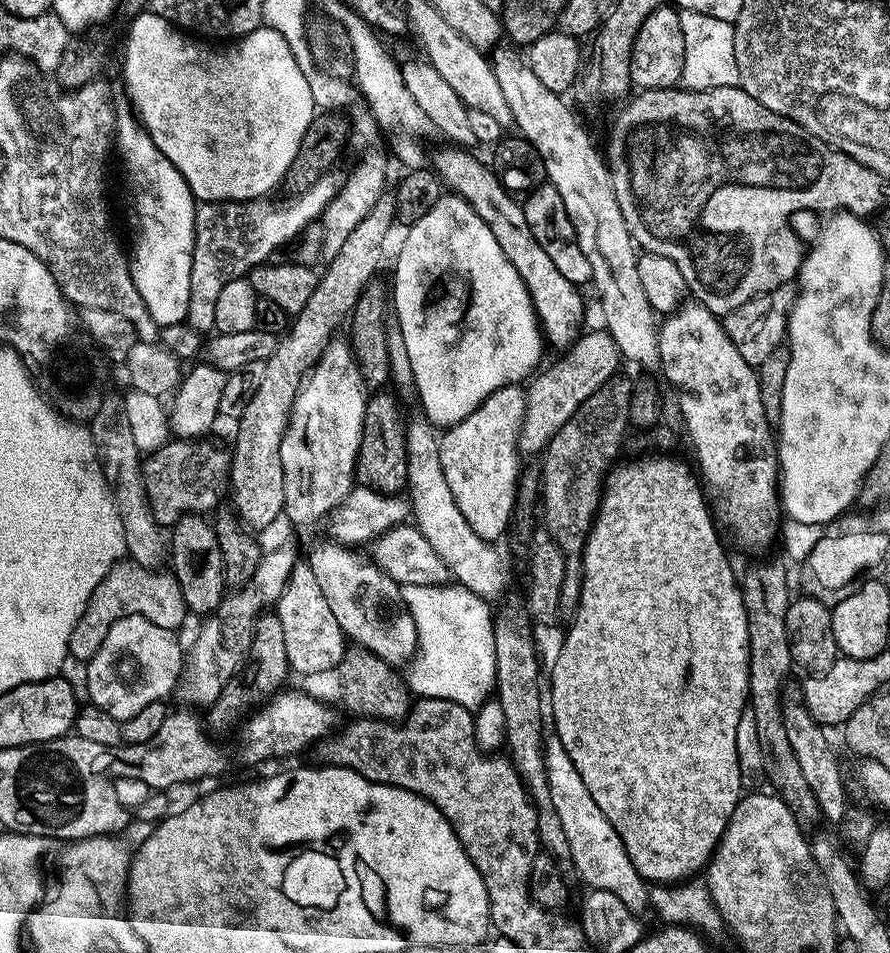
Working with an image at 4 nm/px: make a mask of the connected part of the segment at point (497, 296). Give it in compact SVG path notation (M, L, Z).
M441 195L440 200L431 206L422 218L414 222L404 234L404 245L401 246L400 253L396 256L396 281L391 281L390 284L394 320L402 330L402 342L406 342L406 354L410 354L410 370L414 370L414 382L416 383L414 392L415 395L420 395L420 404L424 407L423 415L429 424L437 429L447 430L458 422L462 422L462 418L474 414L474 410L478 410L478 406L482 406L482 402L486 398L490 398L490 394L494 394L498 389L516 386L527 381L541 367L540 355L543 354L544 348L546 349L546 341L542 335L540 322L536 318L532 299L518 270L514 270L514 266L510 266L510 258L506 258L506 254L502 254L502 246L498 246L494 234L490 234L490 226L486 226L486 222L482 222L482 218L478 218L478 214L474 214L472 207L461 196Z

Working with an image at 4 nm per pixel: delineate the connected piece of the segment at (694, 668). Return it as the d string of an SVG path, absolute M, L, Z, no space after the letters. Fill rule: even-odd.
M653 455L632 460L629 464L617 463L606 477L600 509L596 511L592 531L582 545L584 560L580 577L580 605L576 607L575 616L571 617L569 624L572 625L564 636L564 645L552 664L550 724L556 727L555 739L566 746L570 762L574 762L578 774L582 774L586 790L590 790L594 802L598 802L598 810L602 810L610 826L618 830L618 838L622 838L626 854L630 854L630 862L636 867L638 875L653 885L671 886L707 869L716 847L720 845L720 835L726 830L742 795L738 766L738 718L742 718L748 704L748 619L738 572L736 576L724 553L724 544L712 525L708 504L700 493L701 481L697 473L692 473L682 461L675 460L675 455Z

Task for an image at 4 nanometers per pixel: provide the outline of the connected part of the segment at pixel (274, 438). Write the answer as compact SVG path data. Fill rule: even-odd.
M385 190L378 198L378 202L374 202L370 214L366 214L366 218L362 218L362 222L358 222L358 227L346 237L342 250L338 250L338 254L331 256L323 265L324 272L322 268L316 281L314 294L310 294L306 306L302 306L302 310L291 321L288 331L279 337L274 354L270 354L270 358L264 361L262 382L258 385L254 398L250 398L250 406L246 406L246 410L240 415L235 425L235 428L237 427L236 448L231 449L230 500L232 496L232 504L236 507L234 512L240 523L253 533L260 534L263 528L268 528L276 519L281 519L284 510L284 475L282 474L280 447L282 438L286 434L294 398L298 394L300 383L304 381L308 369L316 365L317 358L323 354L326 346L339 333L336 331L339 330L340 323L343 320L345 323L349 319L352 307L358 302L362 290L366 290L370 281L377 279L379 272L376 271L379 270L380 263L384 260L384 243L387 242L388 235L392 232L395 220L396 193L392 190Z

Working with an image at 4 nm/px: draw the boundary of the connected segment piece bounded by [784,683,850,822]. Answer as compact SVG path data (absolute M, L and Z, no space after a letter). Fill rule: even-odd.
M789 683L784 689L784 721L786 722L786 735L790 738L790 747L794 749L794 754L798 758L798 766L802 766L802 775L806 777L806 782L810 782L810 790L818 798L821 817L826 821L845 819L850 807L848 796L844 793L844 776L840 773L840 760L836 757L836 752L832 749L832 744L828 741L825 729L806 710L804 705L804 689L799 683Z

